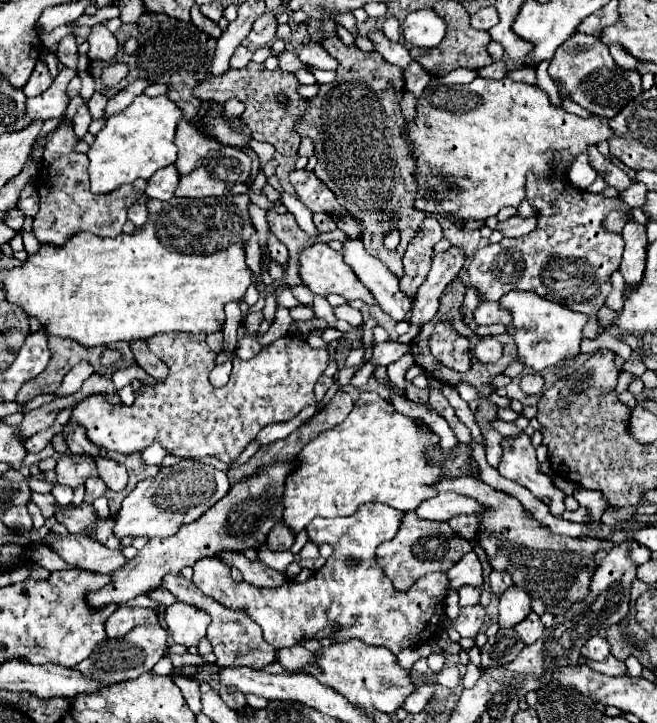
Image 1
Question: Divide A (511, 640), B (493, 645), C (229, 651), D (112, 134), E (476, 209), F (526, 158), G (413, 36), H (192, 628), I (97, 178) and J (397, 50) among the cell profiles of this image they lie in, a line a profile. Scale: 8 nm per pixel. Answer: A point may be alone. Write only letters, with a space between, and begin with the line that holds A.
A B
C
D I
E F
G
H
J

